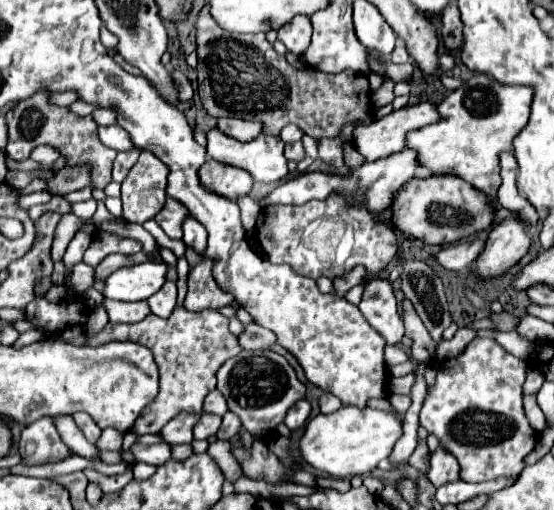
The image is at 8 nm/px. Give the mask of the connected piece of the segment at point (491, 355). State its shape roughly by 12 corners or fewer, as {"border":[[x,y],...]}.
{"border":[[474,338],[440,364],[420,426],[464,482],[518,476],[538,434],[526,362]]}

